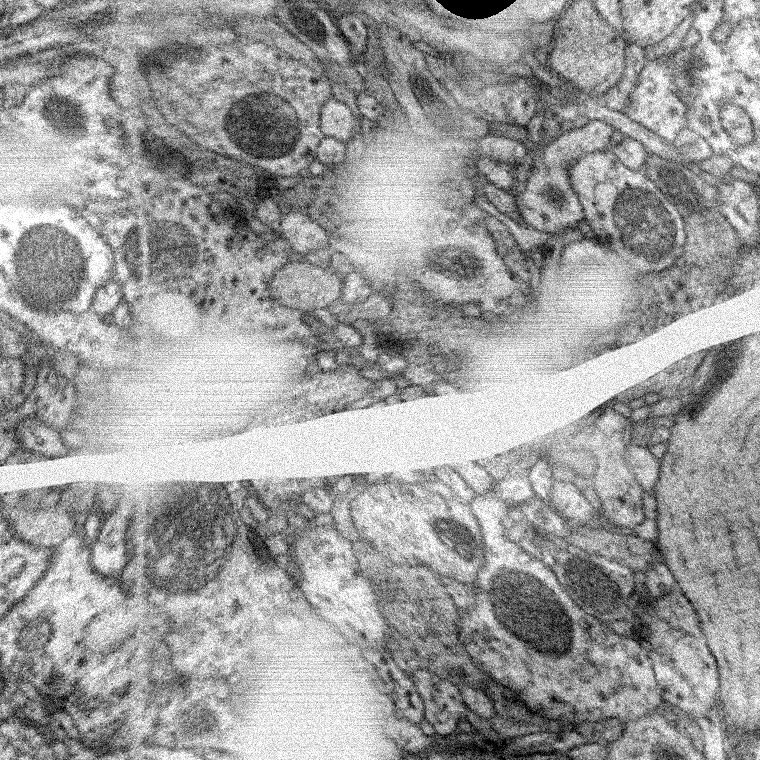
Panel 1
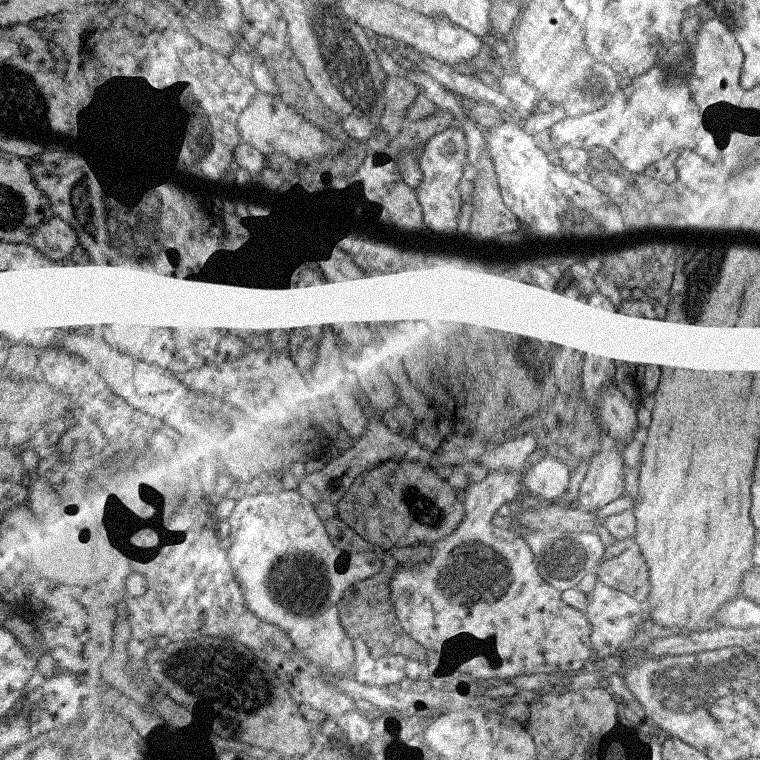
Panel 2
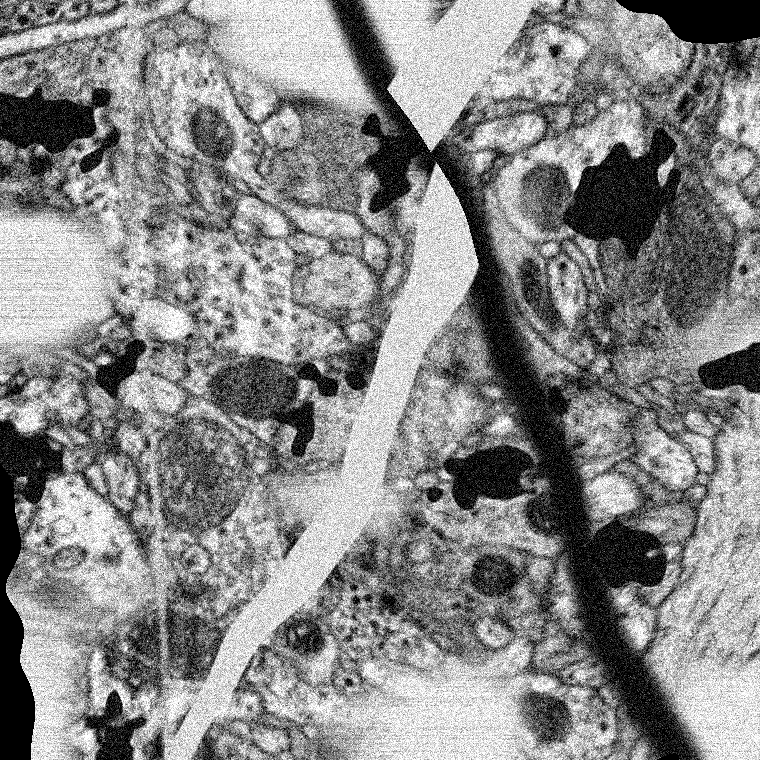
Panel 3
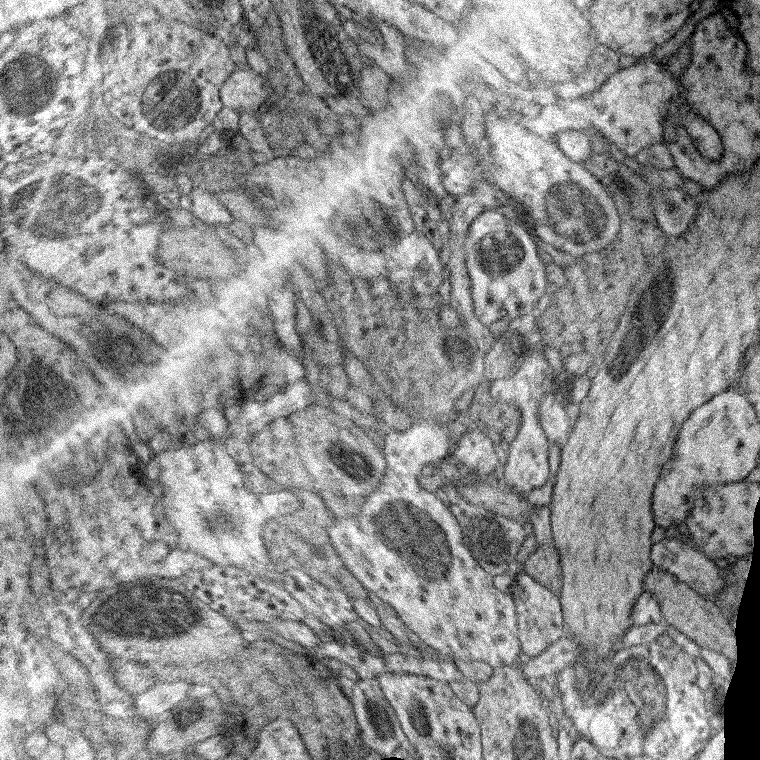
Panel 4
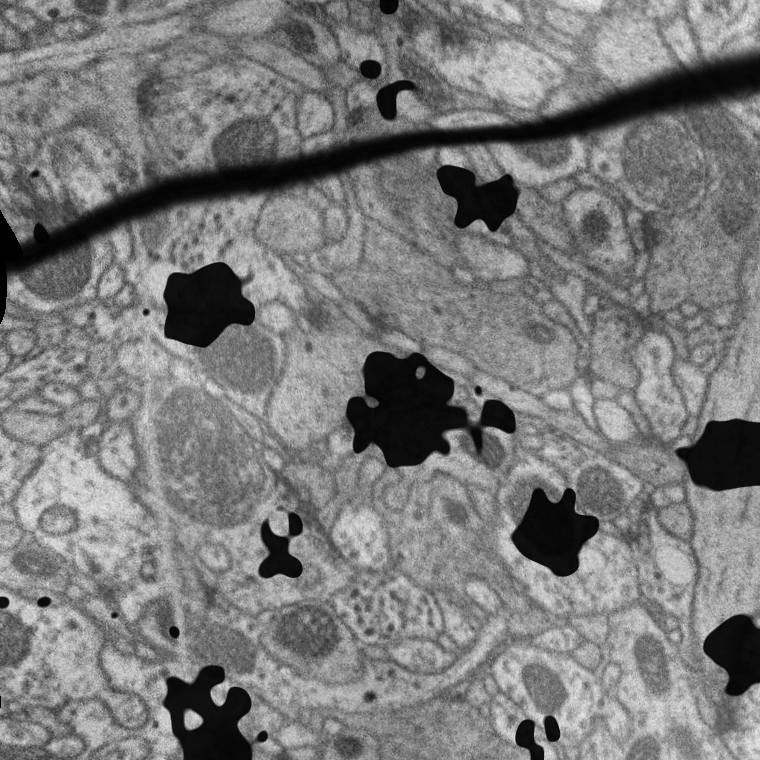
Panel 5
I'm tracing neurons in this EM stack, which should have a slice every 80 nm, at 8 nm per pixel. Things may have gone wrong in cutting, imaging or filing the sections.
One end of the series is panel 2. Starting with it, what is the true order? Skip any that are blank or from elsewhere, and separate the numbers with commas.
2, 4, 1, 5, 3

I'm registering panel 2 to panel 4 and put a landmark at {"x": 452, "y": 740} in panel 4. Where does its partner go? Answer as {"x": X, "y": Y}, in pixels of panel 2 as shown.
{"x": 500, "y": 759}

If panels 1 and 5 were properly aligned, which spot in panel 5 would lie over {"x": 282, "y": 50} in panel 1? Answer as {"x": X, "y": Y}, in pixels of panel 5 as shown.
{"x": 265, "y": 64}

